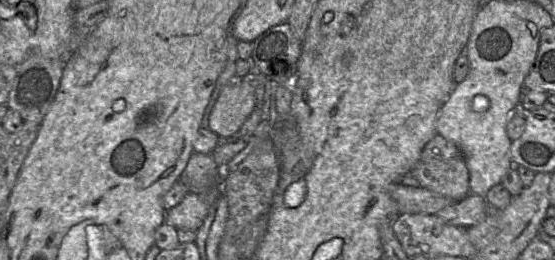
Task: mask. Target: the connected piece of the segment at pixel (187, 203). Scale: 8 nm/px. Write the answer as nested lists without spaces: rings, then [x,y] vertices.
[[[193,151],[187,166],[180,175],[180,180],[188,188],[188,192],[183,200],[167,210],[165,214],[165,222],[176,229],[198,230],[203,224],[210,207],[225,194],[225,182],[221,174],[217,174],[219,166],[215,163],[212,153],[202,154]]]

